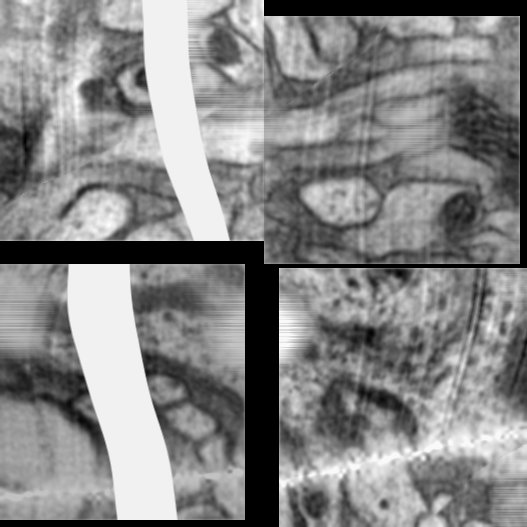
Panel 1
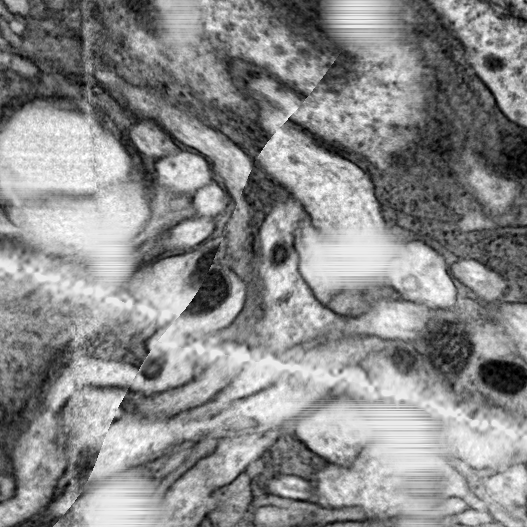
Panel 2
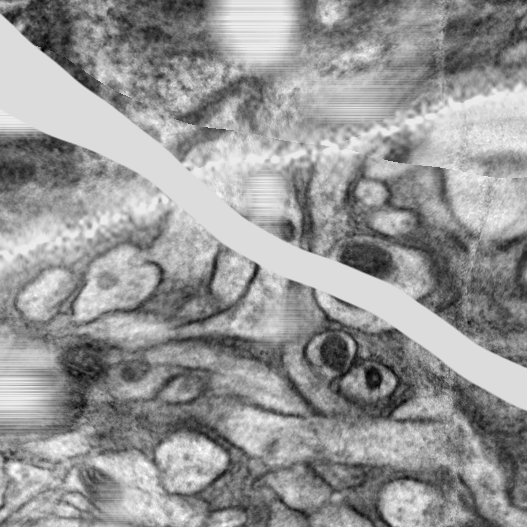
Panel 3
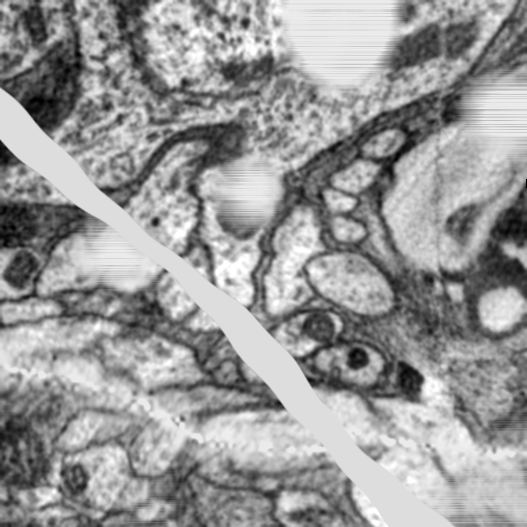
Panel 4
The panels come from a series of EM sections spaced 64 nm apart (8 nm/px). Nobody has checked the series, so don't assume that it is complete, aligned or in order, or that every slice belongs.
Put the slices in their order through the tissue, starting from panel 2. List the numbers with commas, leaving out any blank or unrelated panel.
2, 3, 1, 4

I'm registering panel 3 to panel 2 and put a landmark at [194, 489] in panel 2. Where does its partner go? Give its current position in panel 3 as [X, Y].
[321, 506]

